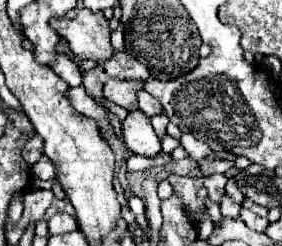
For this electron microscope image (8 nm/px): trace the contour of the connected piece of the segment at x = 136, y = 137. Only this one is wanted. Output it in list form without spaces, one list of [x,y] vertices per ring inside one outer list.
[[[132,111],[128,117],[122,121],[122,135],[126,141],[126,147],[144,157],[154,157],[160,153],[160,139],[154,133],[148,115],[142,111]]]

